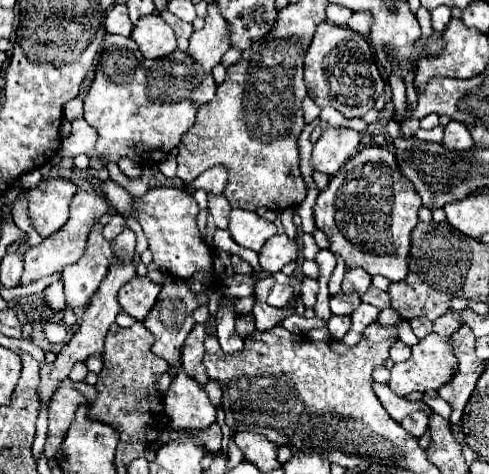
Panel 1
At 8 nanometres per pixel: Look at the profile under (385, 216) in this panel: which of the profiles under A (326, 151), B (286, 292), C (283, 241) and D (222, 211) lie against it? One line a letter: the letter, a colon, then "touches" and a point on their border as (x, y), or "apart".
A: touches (346, 161)
B: apart
C: apart
D: apart

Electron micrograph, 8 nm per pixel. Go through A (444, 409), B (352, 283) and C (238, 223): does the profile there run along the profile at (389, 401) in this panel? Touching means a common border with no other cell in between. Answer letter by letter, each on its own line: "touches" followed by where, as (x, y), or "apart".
A: touches (427, 405)
B: apart
C: apart

